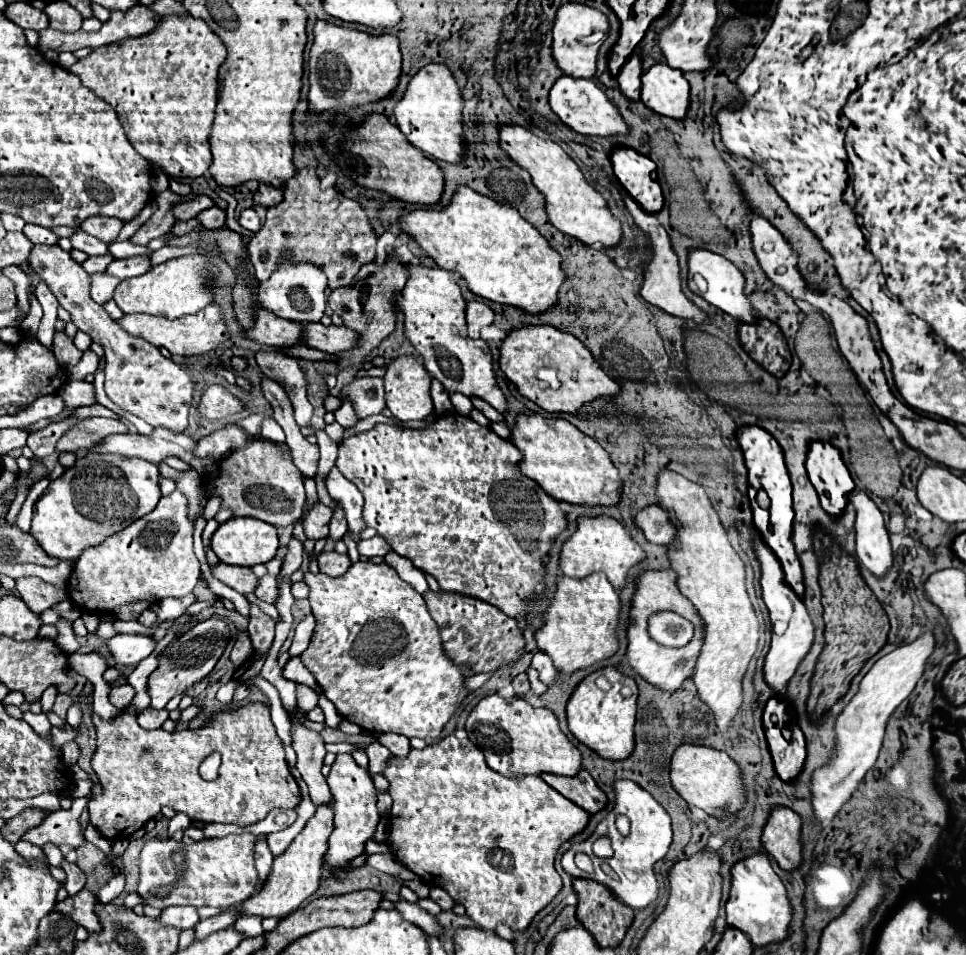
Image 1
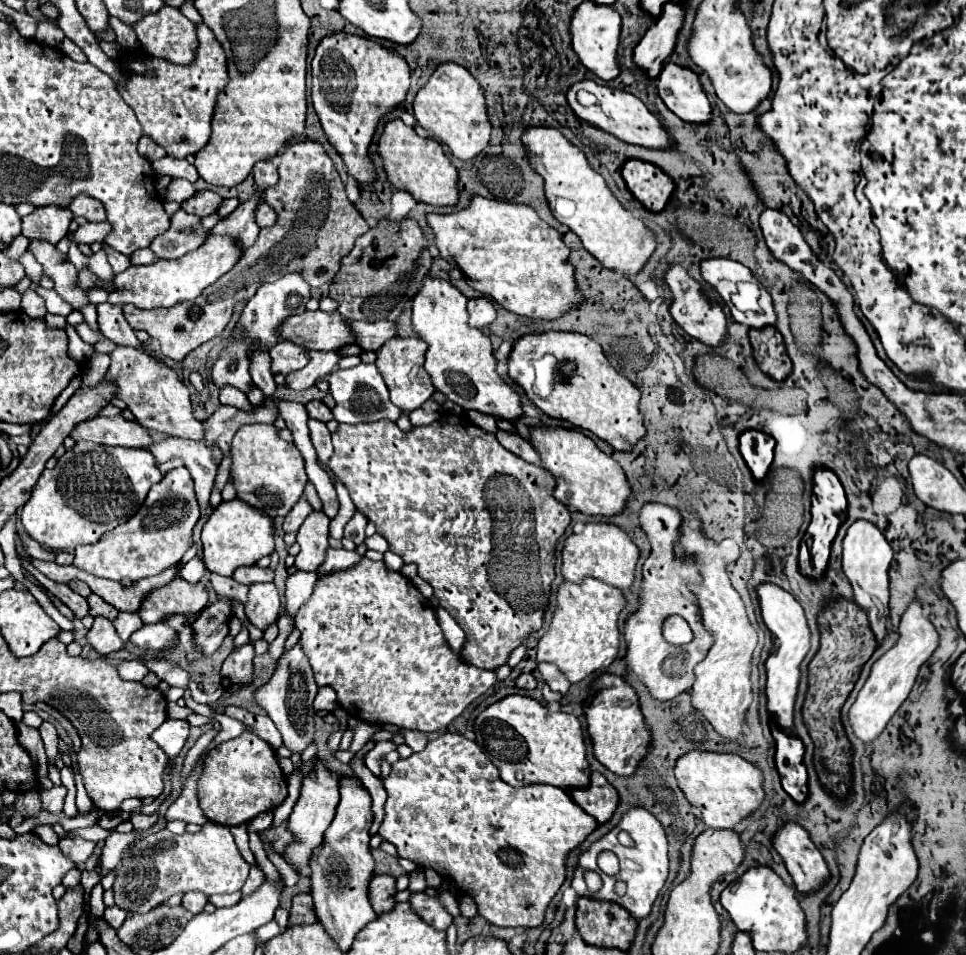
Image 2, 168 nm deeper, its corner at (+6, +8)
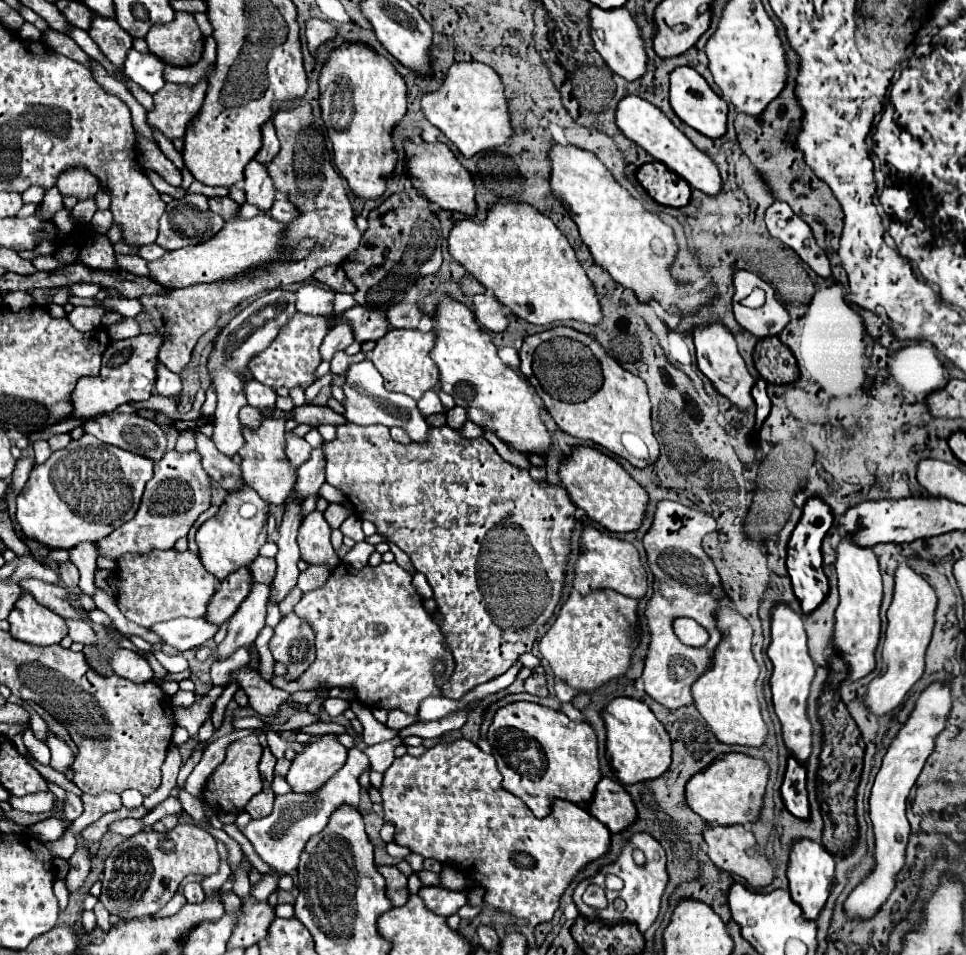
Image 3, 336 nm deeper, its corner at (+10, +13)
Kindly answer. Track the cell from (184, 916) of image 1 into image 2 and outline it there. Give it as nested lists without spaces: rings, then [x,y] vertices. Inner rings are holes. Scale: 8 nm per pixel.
[[[188,892],[184,896],[184,900],[182,900],[182,906],[186,910],[190,910],[192,914],[198,914],[198,912],[204,910],[206,902],[208,902],[208,896],[206,894],[202,894],[202,892]]]

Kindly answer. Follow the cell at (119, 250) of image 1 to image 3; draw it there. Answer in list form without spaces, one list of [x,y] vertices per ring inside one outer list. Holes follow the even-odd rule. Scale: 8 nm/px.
[[[204,195],[172,199],[160,219],[156,243],[166,251],[208,241],[224,225],[224,219],[208,209]]]

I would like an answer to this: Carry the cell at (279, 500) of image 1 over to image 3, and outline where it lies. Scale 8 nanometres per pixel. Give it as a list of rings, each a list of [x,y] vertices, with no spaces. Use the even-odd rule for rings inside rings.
[[[262,419],[260,427],[256,429],[242,427],[244,447],[238,451],[238,455],[242,457],[242,463],[240,463],[242,479],[248,487],[258,491],[258,495],[268,505],[284,505],[298,479],[298,473],[294,465],[290,465],[290,459],[286,457],[286,451],[284,451],[284,441],[282,441],[284,433],[286,431],[284,431],[282,419]]]

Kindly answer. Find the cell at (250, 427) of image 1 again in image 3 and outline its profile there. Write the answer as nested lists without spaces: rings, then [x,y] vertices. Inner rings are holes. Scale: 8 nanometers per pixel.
[[[346,323],[334,325],[334,329],[328,331],[328,335],[324,337],[324,343],[320,347],[322,361],[330,361],[336,351],[344,351],[348,345],[352,345],[352,341],[354,341],[352,329]]]

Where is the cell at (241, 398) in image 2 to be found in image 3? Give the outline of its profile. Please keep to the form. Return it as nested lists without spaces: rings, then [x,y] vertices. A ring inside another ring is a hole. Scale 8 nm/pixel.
[[[246,405],[240,409],[240,423],[246,427],[256,427],[262,421],[262,413],[258,413],[252,405]]]

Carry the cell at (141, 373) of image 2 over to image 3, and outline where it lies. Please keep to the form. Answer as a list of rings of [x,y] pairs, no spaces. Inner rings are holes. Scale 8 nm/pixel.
[[[198,427],[194,429],[194,441],[196,453],[202,457],[202,467],[218,485],[222,485],[226,491],[234,491],[244,485],[240,467],[232,463],[232,459],[226,457],[224,453],[218,453],[218,449],[214,449],[214,441],[200,433]]]

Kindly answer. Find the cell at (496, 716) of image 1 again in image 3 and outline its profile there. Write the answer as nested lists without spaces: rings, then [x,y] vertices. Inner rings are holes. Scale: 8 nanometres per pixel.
[[[516,701],[500,707],[488,727],[486,739],[504,777],[502,787],[526,801],[536,817],[546,817],[556,797],[572,803],[588,803],[600,781],[598,743],[594,729],[584,721],[572,721],[562,711]]]

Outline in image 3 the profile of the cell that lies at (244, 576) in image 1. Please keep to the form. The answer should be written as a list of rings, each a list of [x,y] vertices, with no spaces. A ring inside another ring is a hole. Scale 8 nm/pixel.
[[[256,557],[250,565],[248,565],[252,579],[258,583],[266,583],[270,585],[276,573],[276,561],[274,559],[266,559],[266,557]]]

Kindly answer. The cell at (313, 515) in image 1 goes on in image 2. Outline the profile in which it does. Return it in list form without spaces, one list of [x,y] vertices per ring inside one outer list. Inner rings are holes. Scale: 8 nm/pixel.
[[[312,512],[298,530],[300,554],[296,556],[296,568],[304,572],[318,572],[324,564],[328,550],[328,524],[330,518],[324,512]]]

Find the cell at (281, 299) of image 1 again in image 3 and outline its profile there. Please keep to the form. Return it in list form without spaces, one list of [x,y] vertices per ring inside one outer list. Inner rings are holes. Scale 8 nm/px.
[[[276,287],[268,293],[264,293],[262,297],[258,297],[256,301],[252,301],[240,313],[236,313],[232,317],[232,321],[226,327],[222,327],[222,331],[216,337],[214,349],[206,363],[208,373],[210,373],[210,383],[218,397],[212,439],[218,447],[218,451],[222,451],[228,457],[238,453],[238,449],[244,445],[244,439],[240,433],[238,411],[240,411],[240,407],[246,405],[246,393],[242,393],[242,385],[246,385],[246,381],[250,381],[250,369],[246,369],[246,363],[250,363],[250,357],[254,357],[254,353],[260,353],[260,349],[266,349],[266,345],[270,345],[270,341],[274,341],[274,337],[278,337],[278,329],[282,329],[282,325],[286,325],[286,321],[290,321],[290,317],[294,317],[294,313],[298,313],[296,311],[296,293]]]

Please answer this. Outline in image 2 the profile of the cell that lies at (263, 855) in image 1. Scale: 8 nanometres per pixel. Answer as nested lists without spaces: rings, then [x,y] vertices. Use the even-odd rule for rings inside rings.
[[[252,866],[250,868],[250,876],[248,876],[248,882],[242,886],[242,896],[254,892],[260,884],[262,884],[262,878],[264,878],[264,872],[260,866]]]

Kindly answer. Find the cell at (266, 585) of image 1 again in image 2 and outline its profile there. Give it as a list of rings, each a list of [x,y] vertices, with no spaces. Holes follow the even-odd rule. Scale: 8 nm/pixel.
[[[252,584],[248,592],[248,600],[244,604],[244,614],[250,624],[260,628],[262,632],[276,622],[276,614],[280,610],[278,588],[270,584]]]

